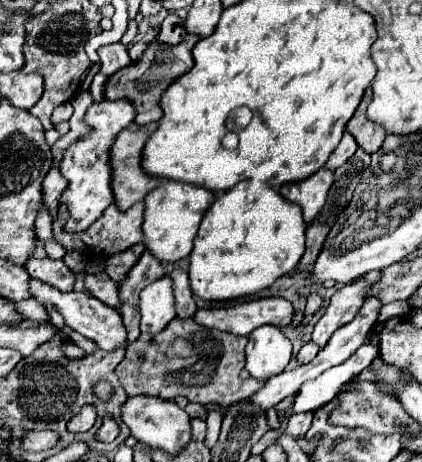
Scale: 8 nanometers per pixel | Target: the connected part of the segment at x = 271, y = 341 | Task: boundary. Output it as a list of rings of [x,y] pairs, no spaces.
[[[264,324],[248,336],[246,370],[264,380],[280,374],[292,356],[292,342],[274,324]]]

